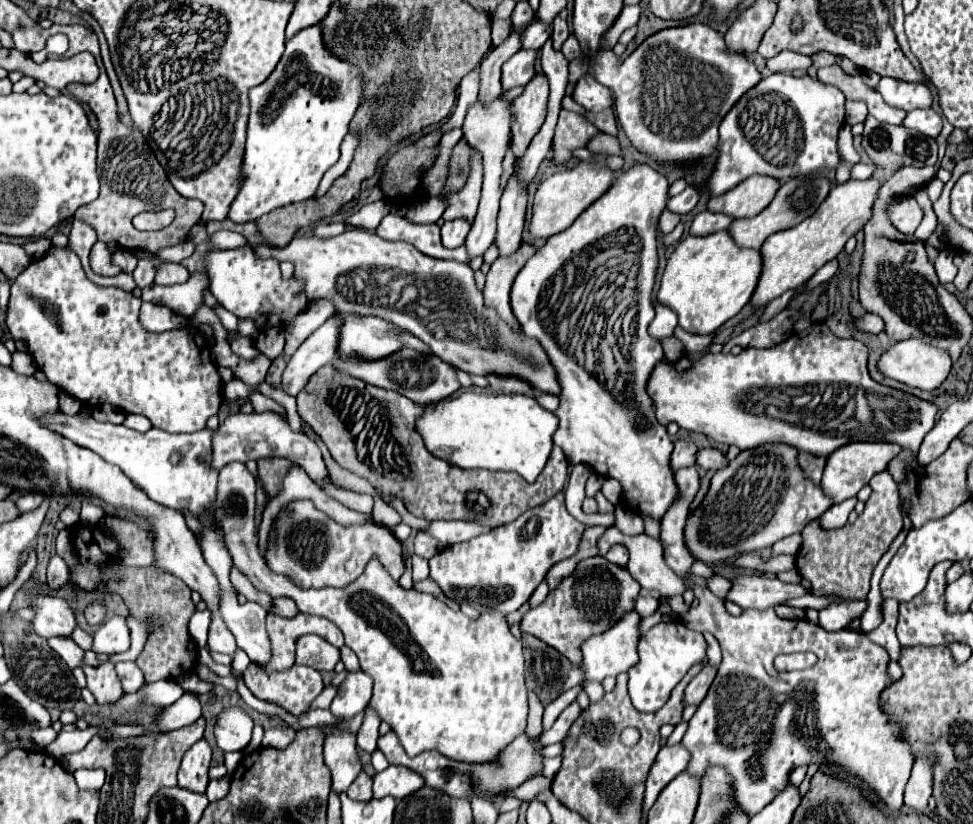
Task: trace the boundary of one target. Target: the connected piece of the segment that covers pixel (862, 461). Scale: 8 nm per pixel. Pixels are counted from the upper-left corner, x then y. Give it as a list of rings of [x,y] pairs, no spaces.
[[[851,443],[845,447],[839,447],[835,453],[827,457],[827,465],[821,479],[823,493],[833,499],[833,503],[841,503],[847,497],[855,497],[863,485],[871,481],[871,477],[879,471],[885,471],[891,459],[899,455],[901,447],[895,447],[891,443]]]

